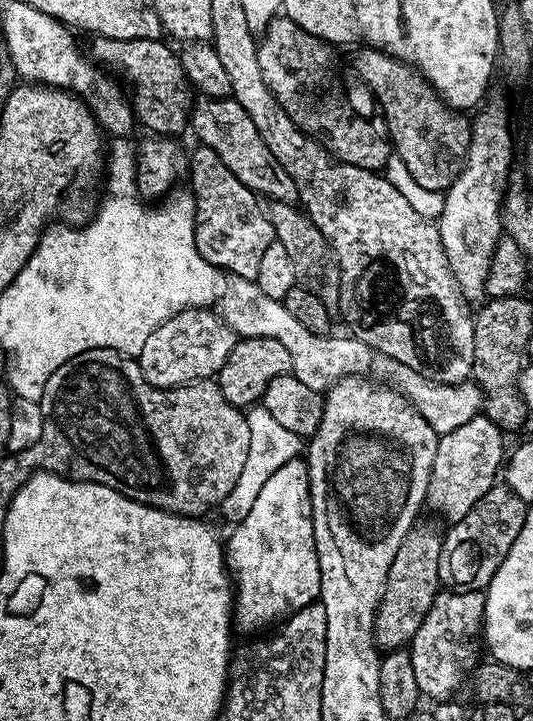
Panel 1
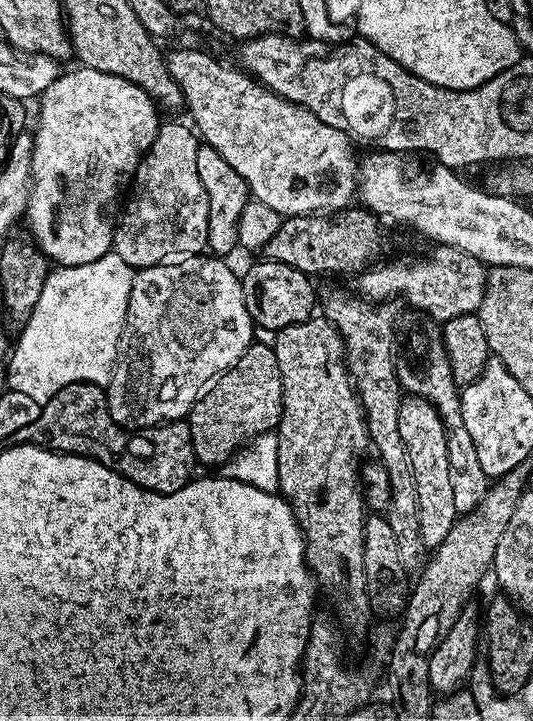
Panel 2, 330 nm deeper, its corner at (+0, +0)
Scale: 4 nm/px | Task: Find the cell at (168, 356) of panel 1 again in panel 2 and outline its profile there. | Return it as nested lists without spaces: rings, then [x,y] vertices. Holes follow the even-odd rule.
[[[193,254],[175,262],[139,269],[132,277],[116,366],[106,384],[110,418],[129,430],[183,421],[205,389],[234,367],[238,358],[252,347],[252,332],[254,325],[246,310],[241,277],[235,276],[223,259],[212,254]]]

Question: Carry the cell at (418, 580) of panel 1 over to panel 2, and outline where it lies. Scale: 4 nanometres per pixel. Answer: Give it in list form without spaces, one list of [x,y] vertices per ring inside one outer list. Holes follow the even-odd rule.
[[[405,395],[398,410],[398,434],[406,446],[414,486],[418,494],[418,526],[425,546],[441,544],[457,522],[454,493],[450,487],[450,466],[446,458],[446,430],[438,410],[417,396]]]

